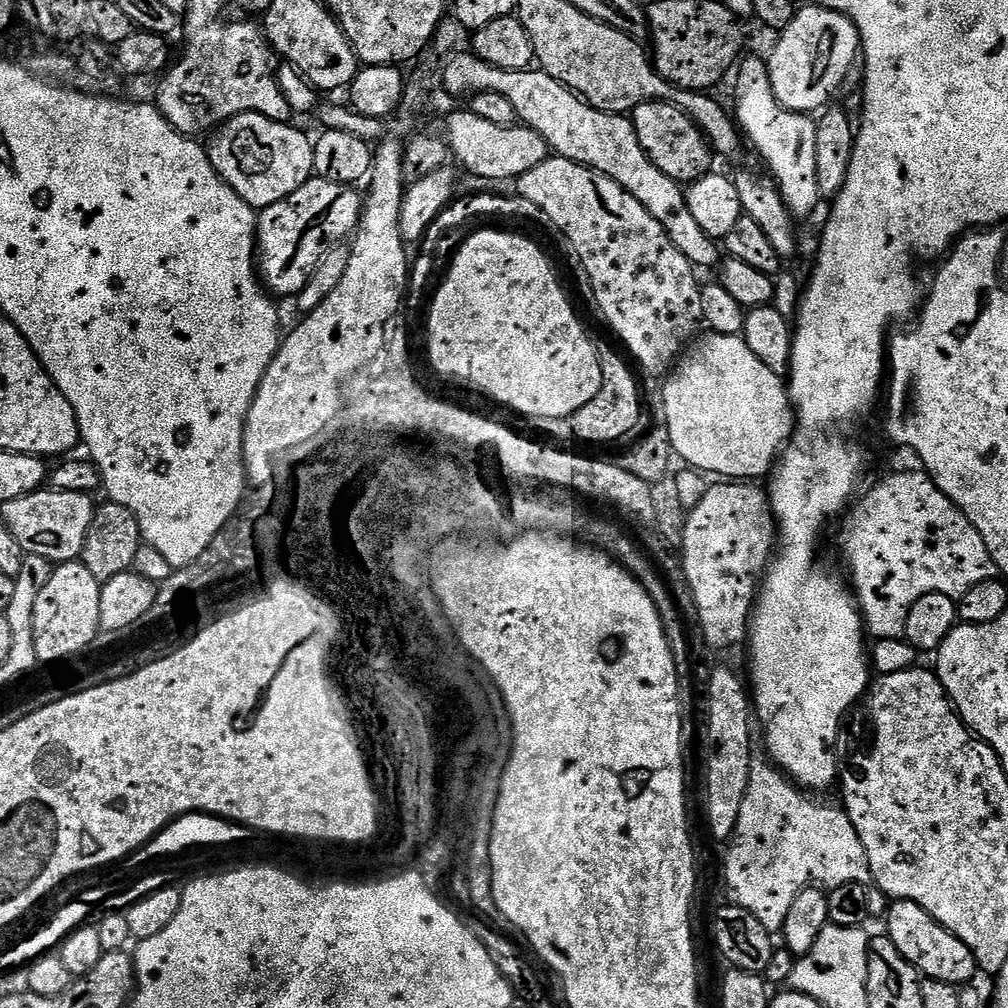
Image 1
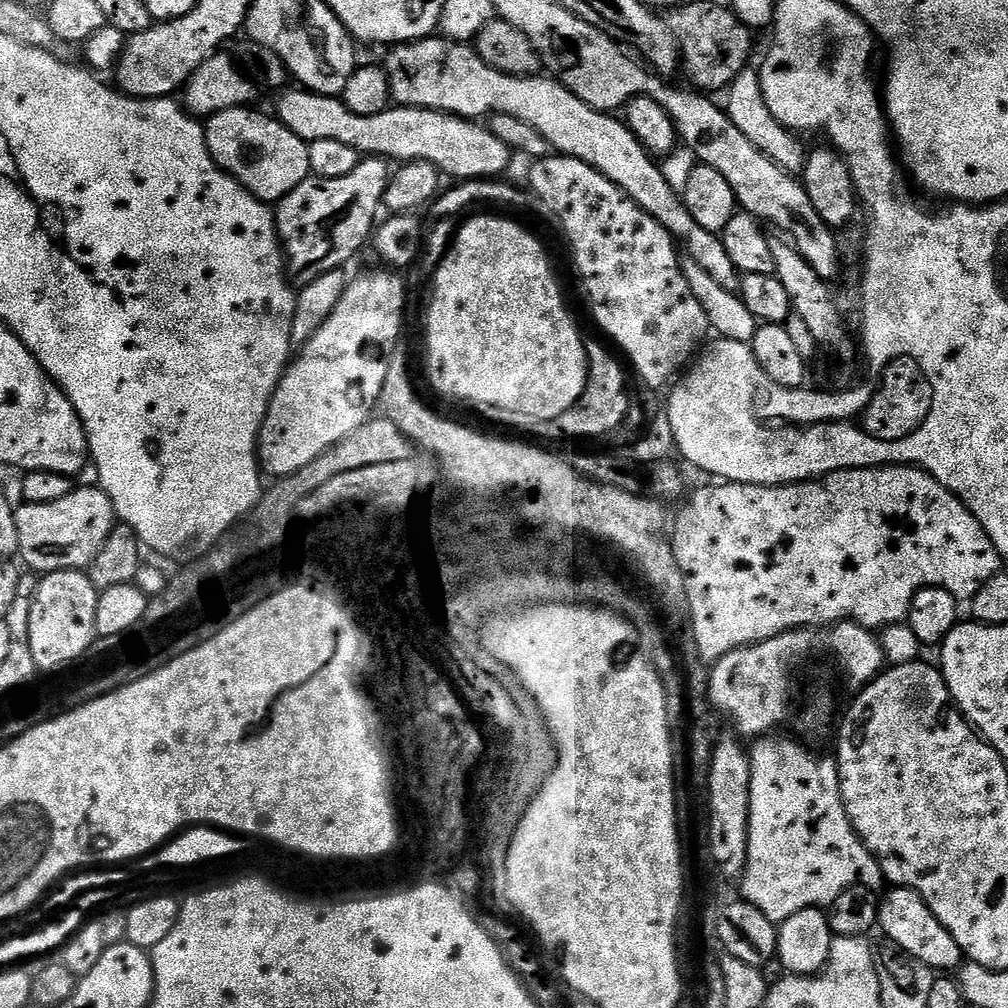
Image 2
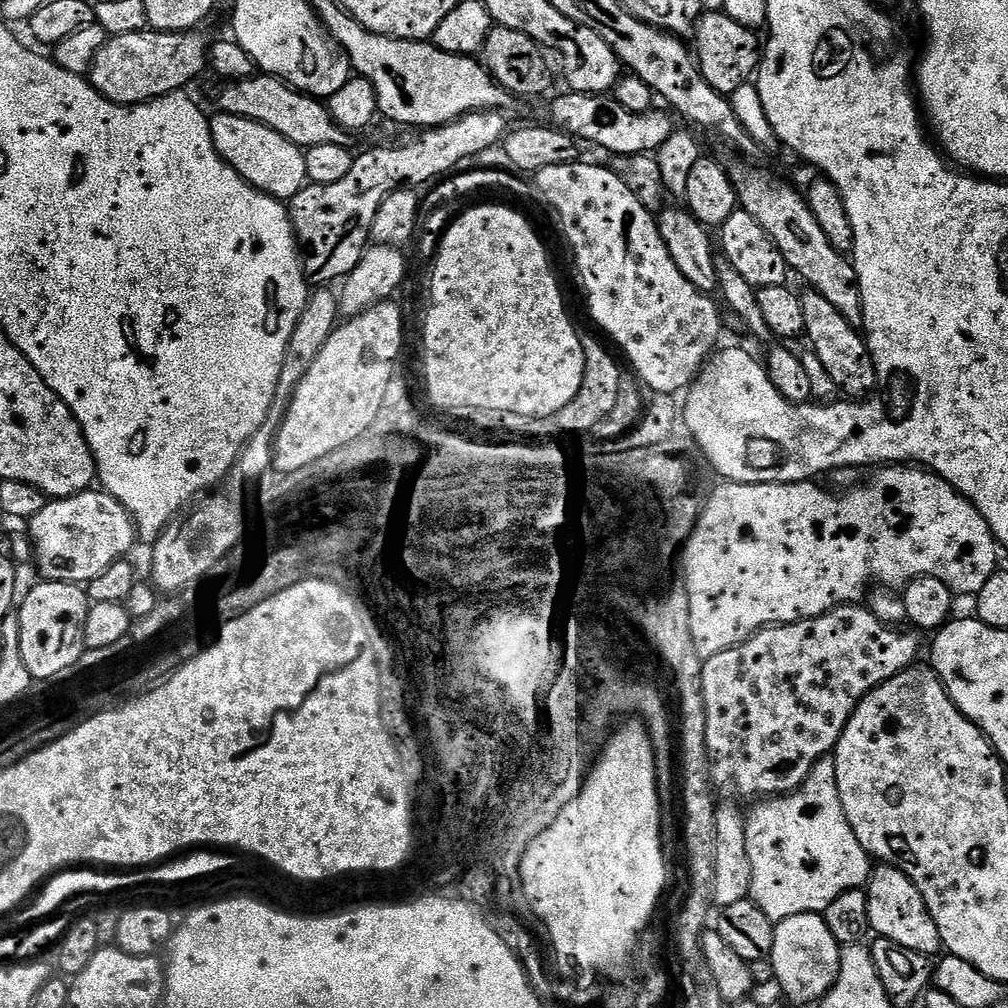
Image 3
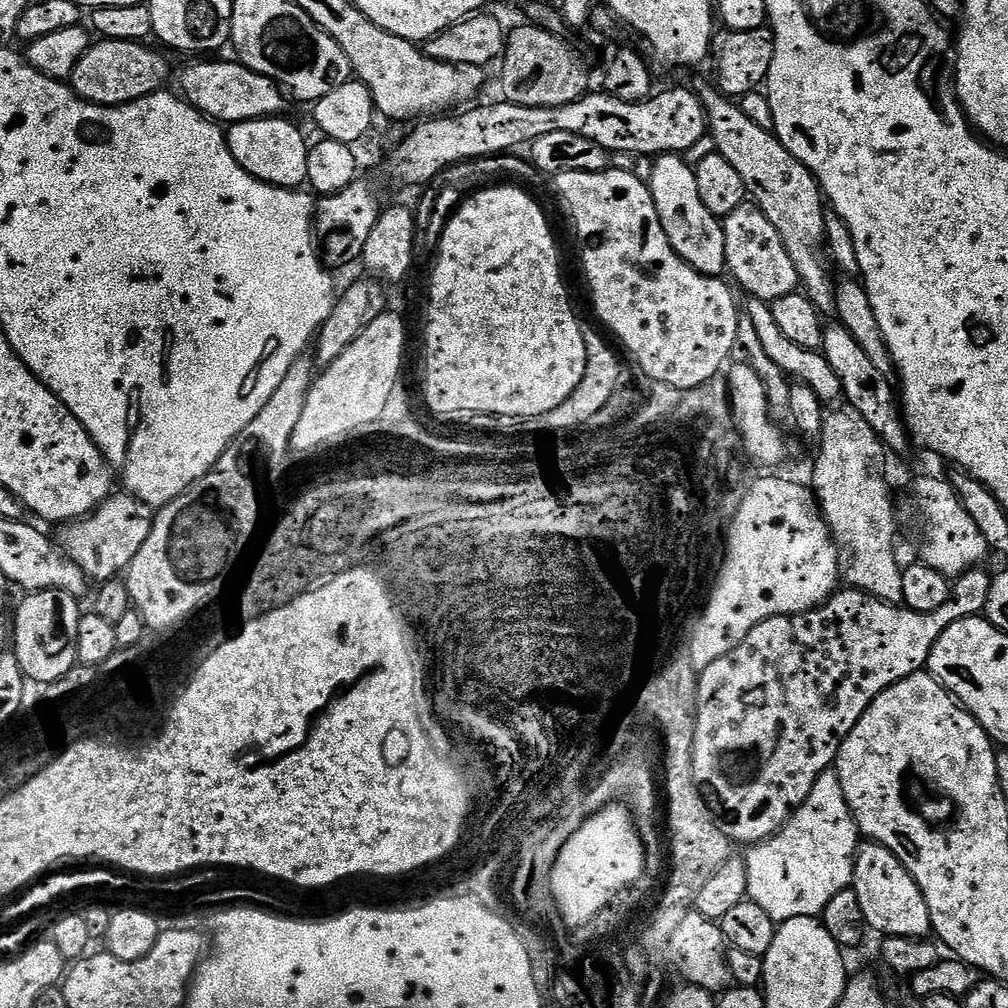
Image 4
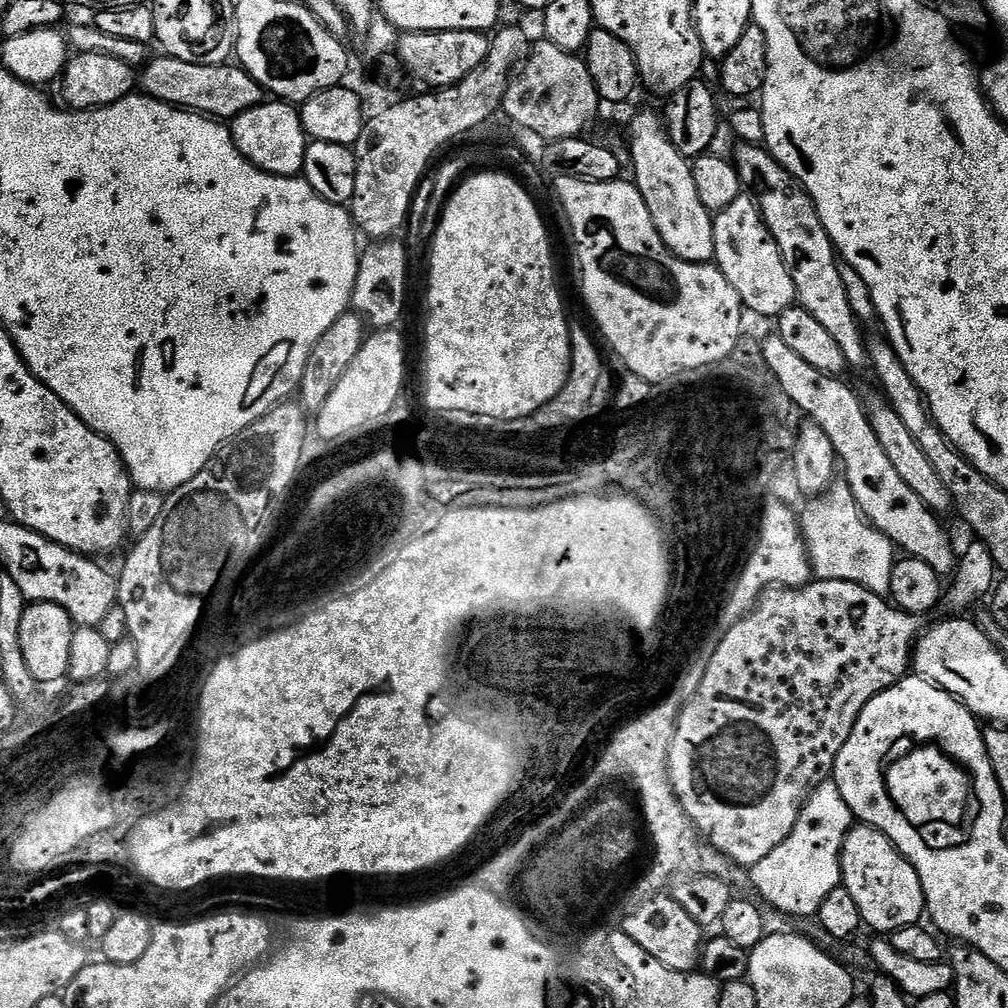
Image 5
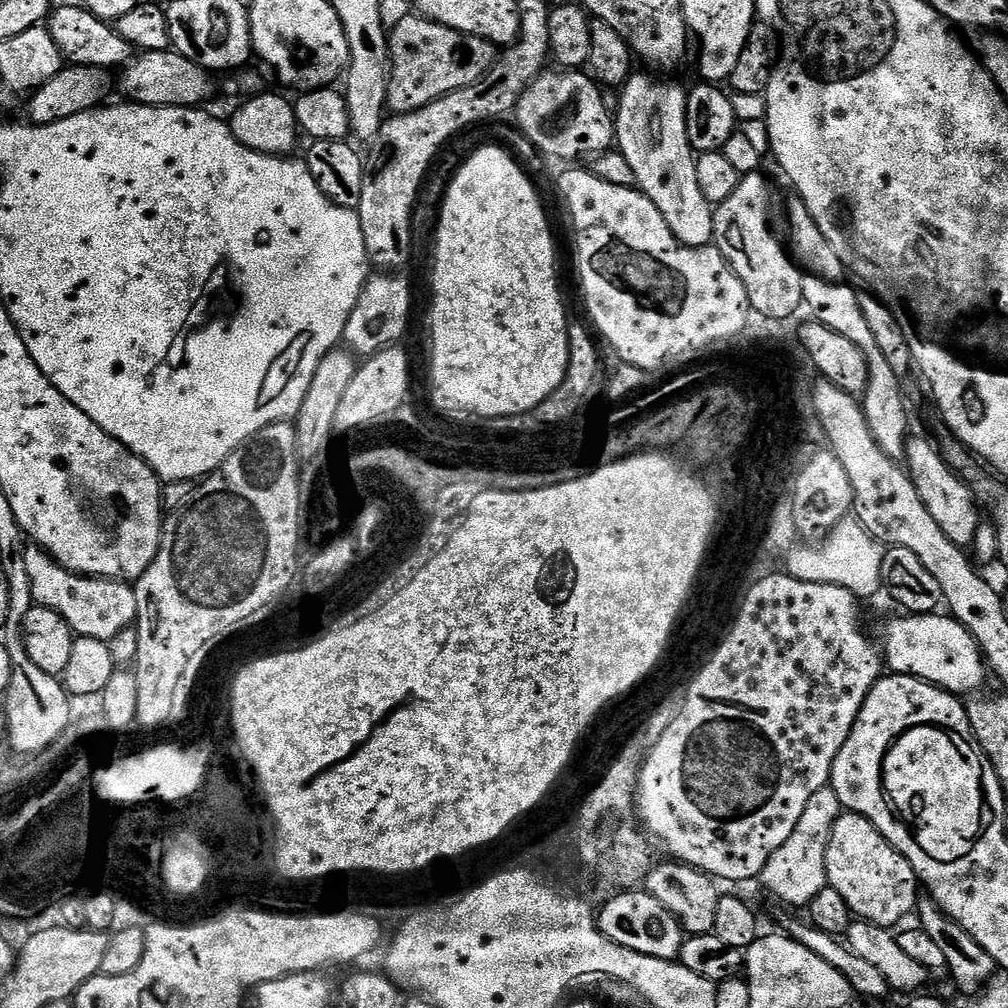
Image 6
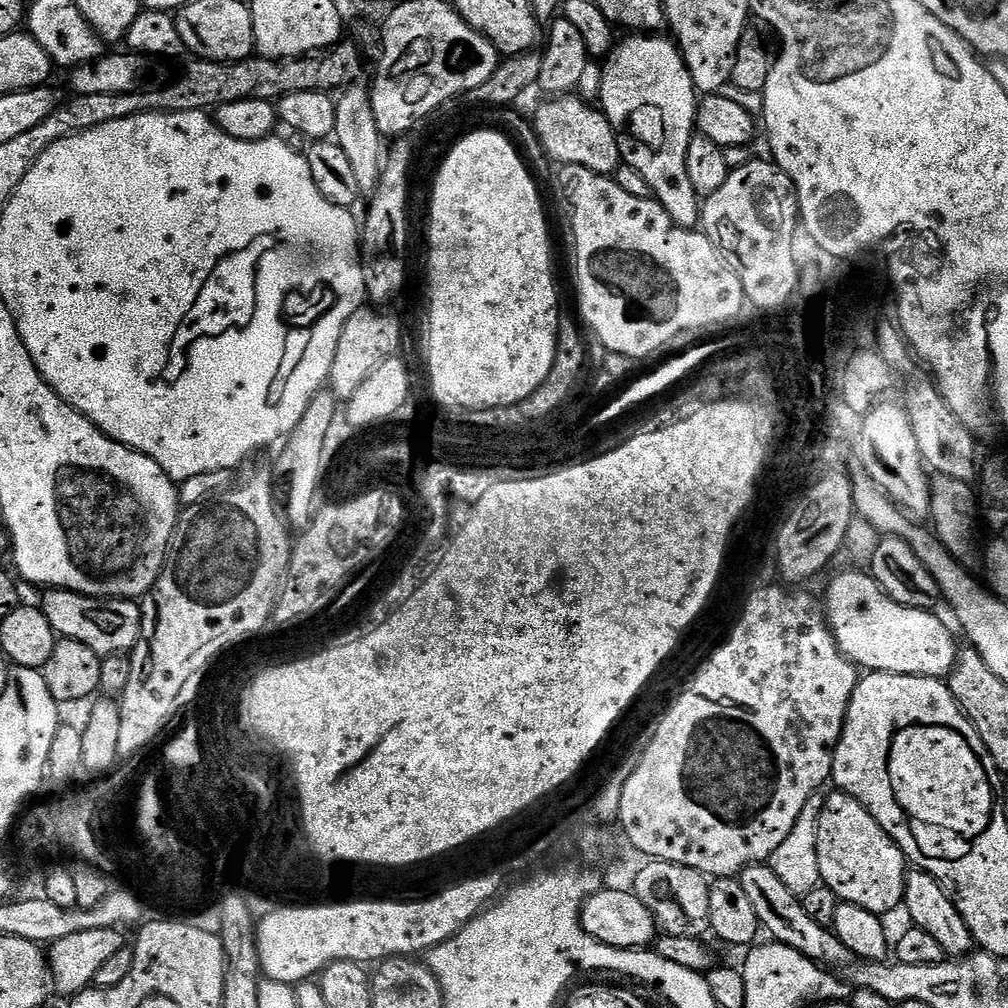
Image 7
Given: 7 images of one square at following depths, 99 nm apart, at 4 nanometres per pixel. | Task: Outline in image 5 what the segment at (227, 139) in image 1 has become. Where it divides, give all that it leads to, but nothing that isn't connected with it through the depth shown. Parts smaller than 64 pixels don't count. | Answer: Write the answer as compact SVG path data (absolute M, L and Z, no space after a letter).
M265 102L238 114L230 124L236 149L263 172L275 176L300 176L310 143L304 135L299 111L287 102Z

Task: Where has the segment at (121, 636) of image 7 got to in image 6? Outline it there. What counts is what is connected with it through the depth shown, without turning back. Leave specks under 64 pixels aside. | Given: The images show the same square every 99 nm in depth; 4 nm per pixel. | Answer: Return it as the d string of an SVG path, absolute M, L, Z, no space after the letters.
M39 546L25 547L24 558L33 601L41 608L55 610L77 637L98 638L107 642L114 638L114 634L135 625L136 593L131 583L70 572Z

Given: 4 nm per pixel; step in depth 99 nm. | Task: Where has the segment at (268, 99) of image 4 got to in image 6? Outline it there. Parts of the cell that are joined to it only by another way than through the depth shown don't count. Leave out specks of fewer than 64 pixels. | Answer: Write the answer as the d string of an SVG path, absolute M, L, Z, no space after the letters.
M154 50L133 55L118 76L118 92L125 101L155 108L195 108L212 96L213 73L198 66L181 52Z

